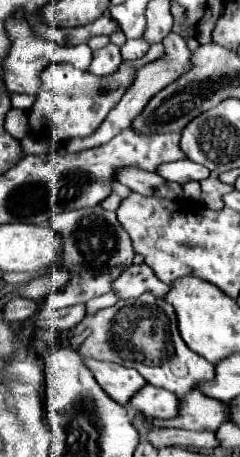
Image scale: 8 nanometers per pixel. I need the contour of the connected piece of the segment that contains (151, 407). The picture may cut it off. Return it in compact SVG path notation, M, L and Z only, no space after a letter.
M145 384L139 392L131 396L127 408L133 412L141 412L149 418L173 418L177 414L177 404L179 402L175 394Z

